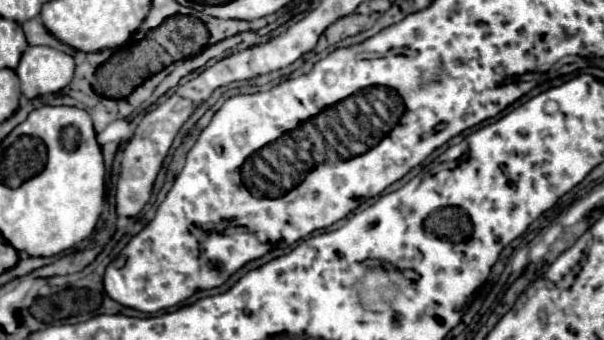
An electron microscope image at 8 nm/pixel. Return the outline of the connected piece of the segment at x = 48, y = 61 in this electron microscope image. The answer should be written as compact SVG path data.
M28 46L16 74L26 98L52 94L70 84L74 76L74 58L50 46Z

